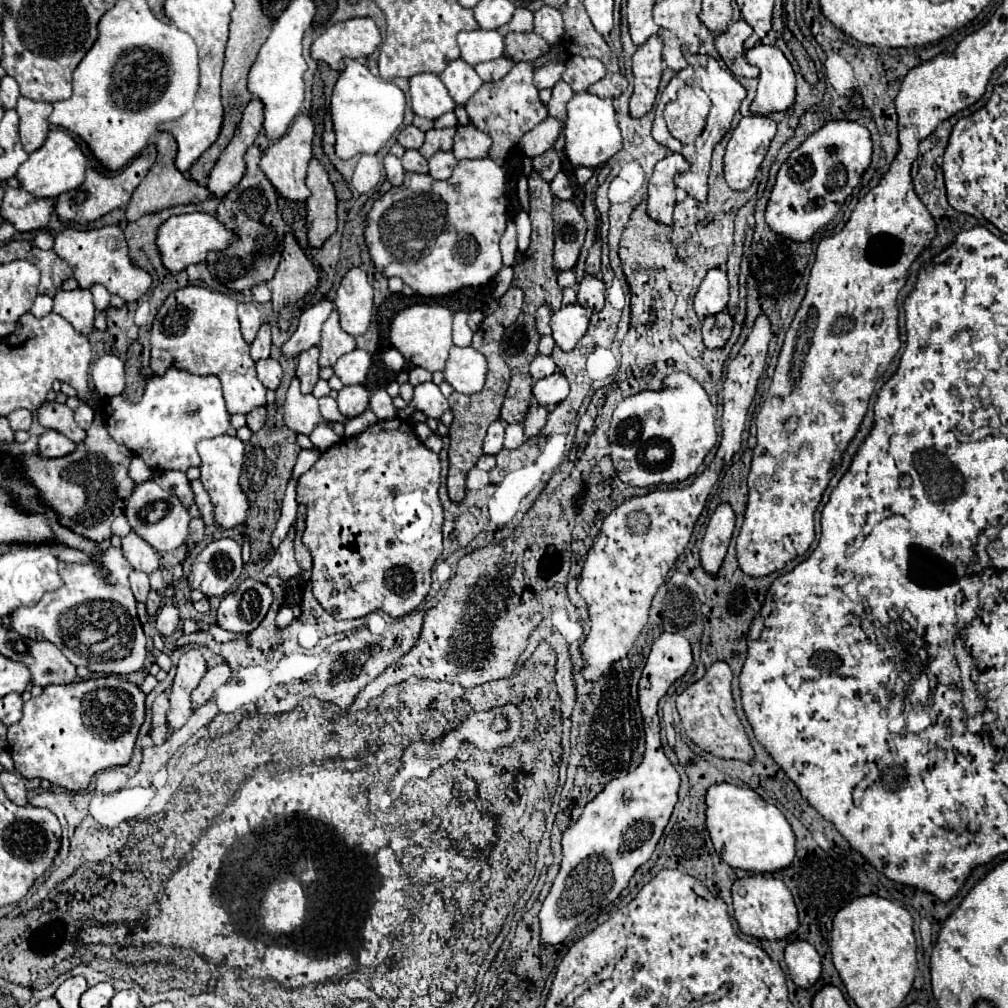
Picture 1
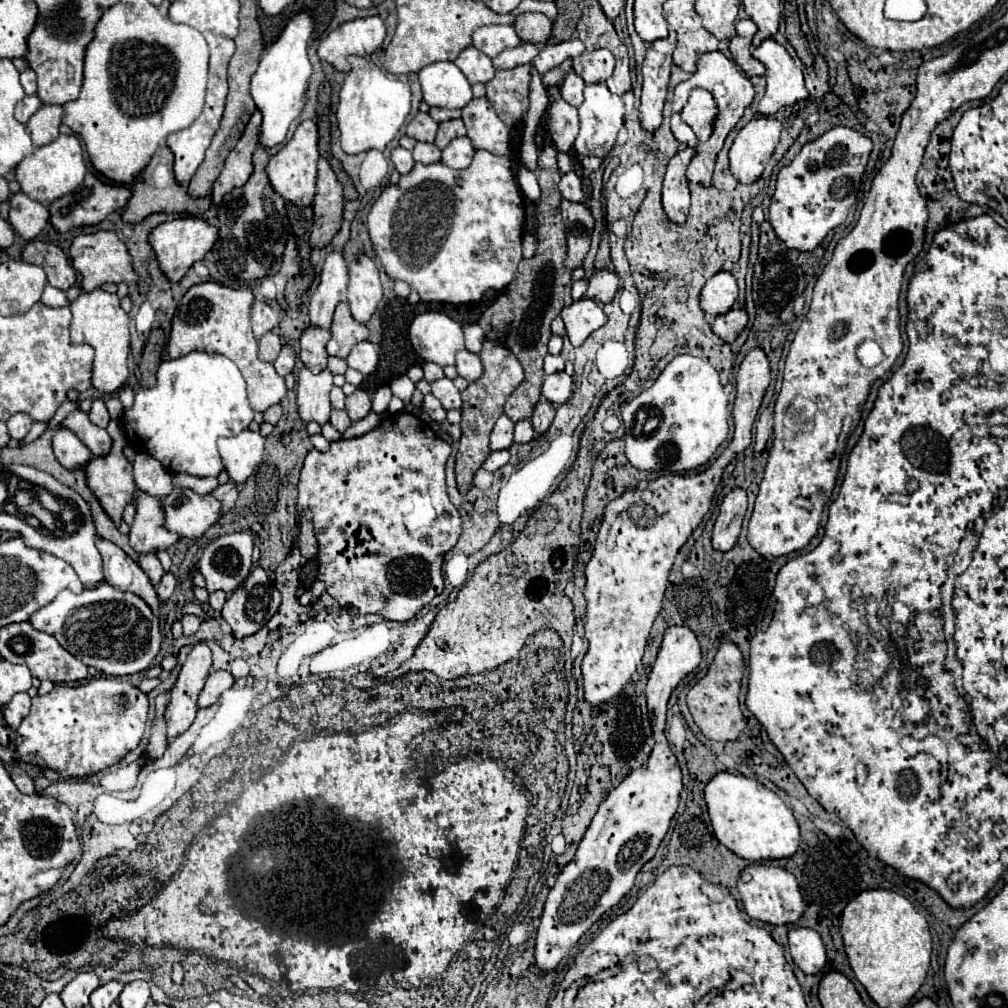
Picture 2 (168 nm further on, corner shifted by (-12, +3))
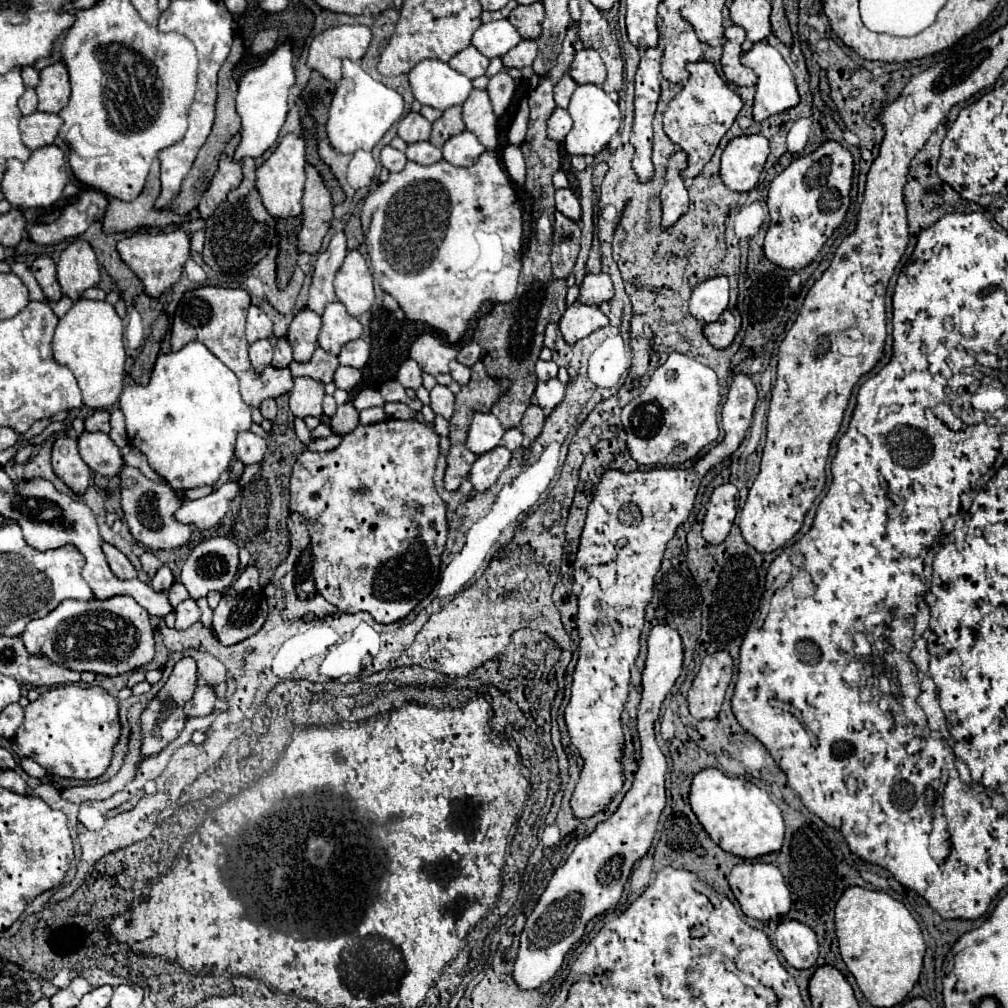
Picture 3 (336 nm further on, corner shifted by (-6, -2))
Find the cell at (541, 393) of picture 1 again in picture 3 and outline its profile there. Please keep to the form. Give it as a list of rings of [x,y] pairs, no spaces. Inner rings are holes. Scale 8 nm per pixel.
[[[552,378],[548,382],[538,382],[534,396],[542,408],[554,410],[564,400],[564,384],[558,378]]]

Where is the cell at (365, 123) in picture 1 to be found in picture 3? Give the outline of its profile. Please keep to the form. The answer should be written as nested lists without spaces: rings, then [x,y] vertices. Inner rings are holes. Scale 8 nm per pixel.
[[[344,60],[342,74],[344,76],[330,104],[330,116],[326,124],[328,140],[334,146],[334,150],[340,154],[354,154],[358,148],[372,150],[382,140],[382,136],[390,130],[390,126],[402,118],[404,100],[396,90],[368,76],[358,62]]]

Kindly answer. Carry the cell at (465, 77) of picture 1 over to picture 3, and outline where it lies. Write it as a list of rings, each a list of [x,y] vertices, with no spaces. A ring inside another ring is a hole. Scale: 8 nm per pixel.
[[[468,46],[466,50],[458,52],[454,58],[450,58],[450,68],[454,68],[456,72],[468,76],[470,80],[482,76],[490,64],[490,60],[486,56],[482,56],[474,46]]]

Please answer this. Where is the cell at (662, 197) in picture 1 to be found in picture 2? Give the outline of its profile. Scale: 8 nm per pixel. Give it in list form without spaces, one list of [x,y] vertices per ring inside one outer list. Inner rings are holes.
[[[682,147],[668,163],[662,189],[662,205],[672,223],[684,223],[690,207],[690,189],[686,179],[686,167],[694,157],[692,147]]]

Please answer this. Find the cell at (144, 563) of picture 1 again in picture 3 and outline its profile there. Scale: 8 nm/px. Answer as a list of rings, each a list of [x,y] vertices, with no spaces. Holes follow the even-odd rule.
[[[124,464],[120,470],[122,478],[122,510],[124,510],[124,520],[130,528],[130,534],[134,536],[136,542],[144,544],[150,550],[168,550],[176,546],[184,546],[190,540],[190,526],[178,524],[174,520],[174,510],[182,500],[176,498],[174,490],[168,484],[152,482],[146,476],[140,474],[140,470]]]

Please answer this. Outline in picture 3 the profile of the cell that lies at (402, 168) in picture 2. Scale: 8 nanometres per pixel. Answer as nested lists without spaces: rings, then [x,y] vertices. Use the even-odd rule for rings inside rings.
[[[386,146],[386,148],[382,148],[382,152],[380,152],[380,162],[382,162],[382,166],[384,166],[388,172],[402,172],[404,166],[406,166],[406,162],[408,162],[408,158],[404,156],[404,152],[394,150],[392,146]]]

